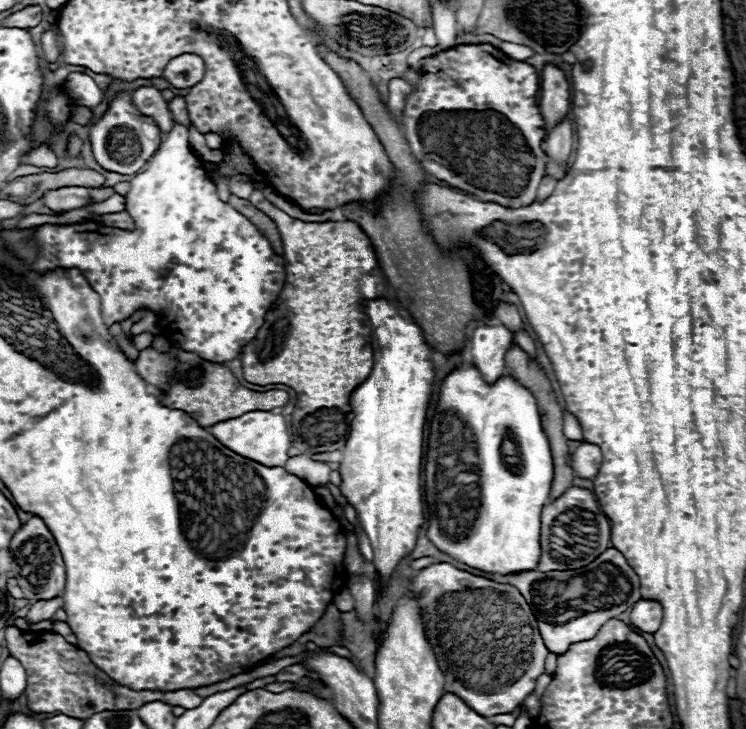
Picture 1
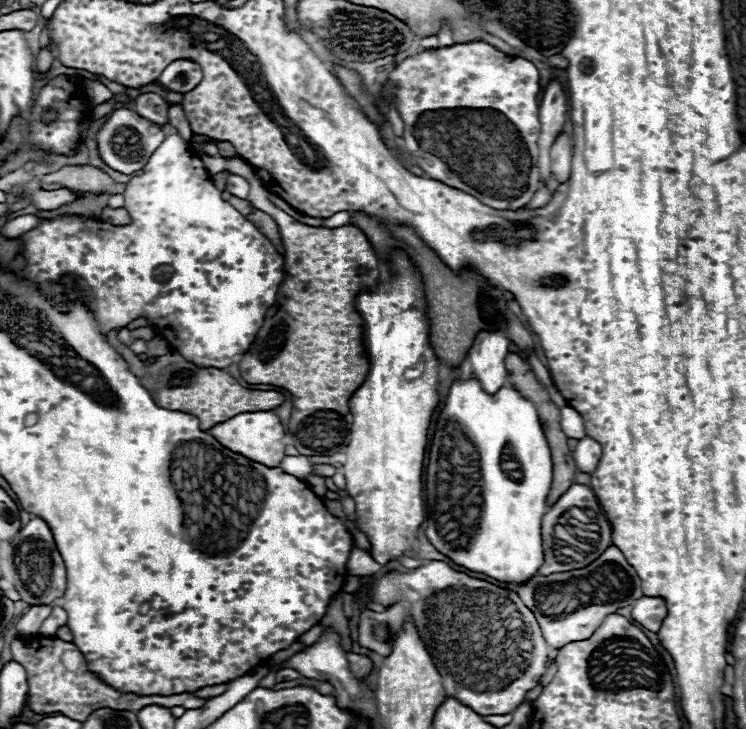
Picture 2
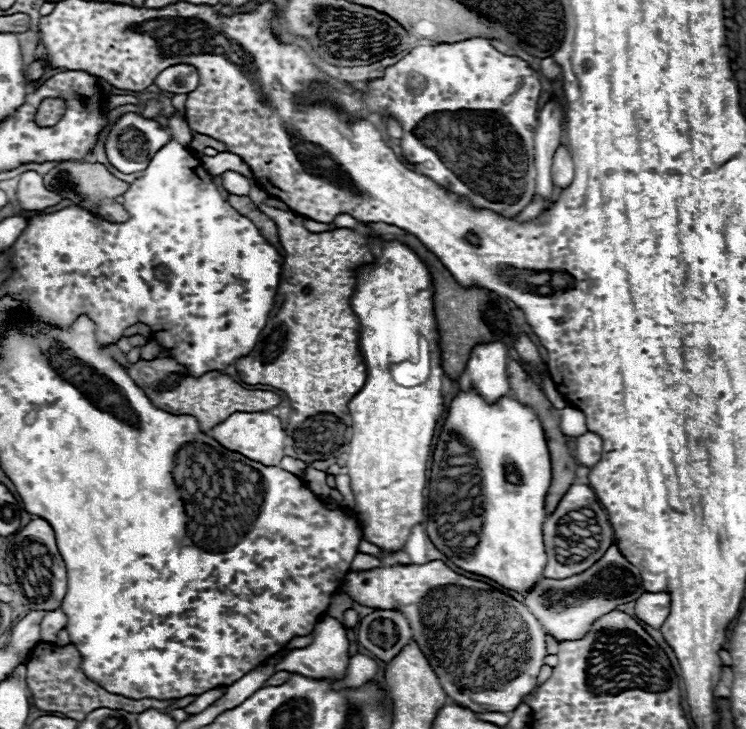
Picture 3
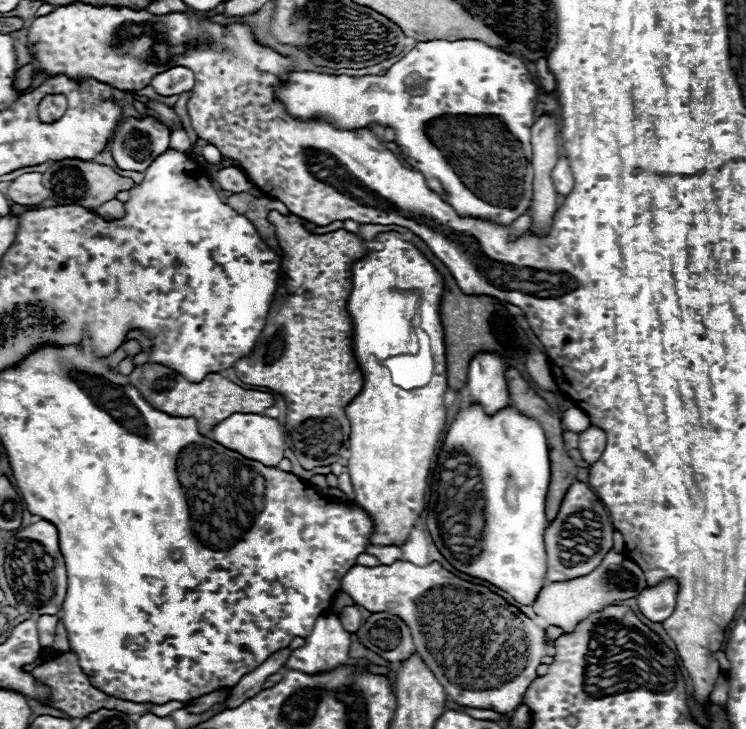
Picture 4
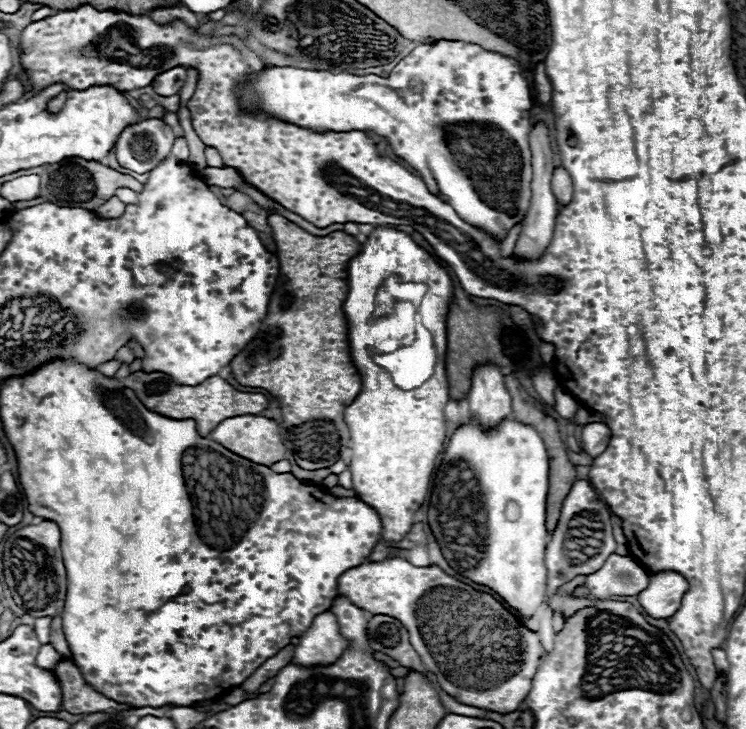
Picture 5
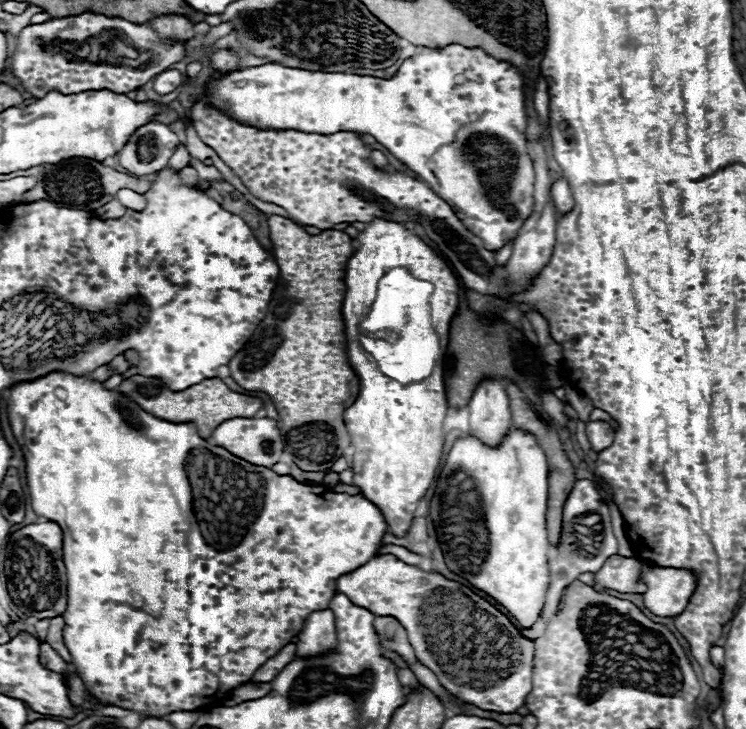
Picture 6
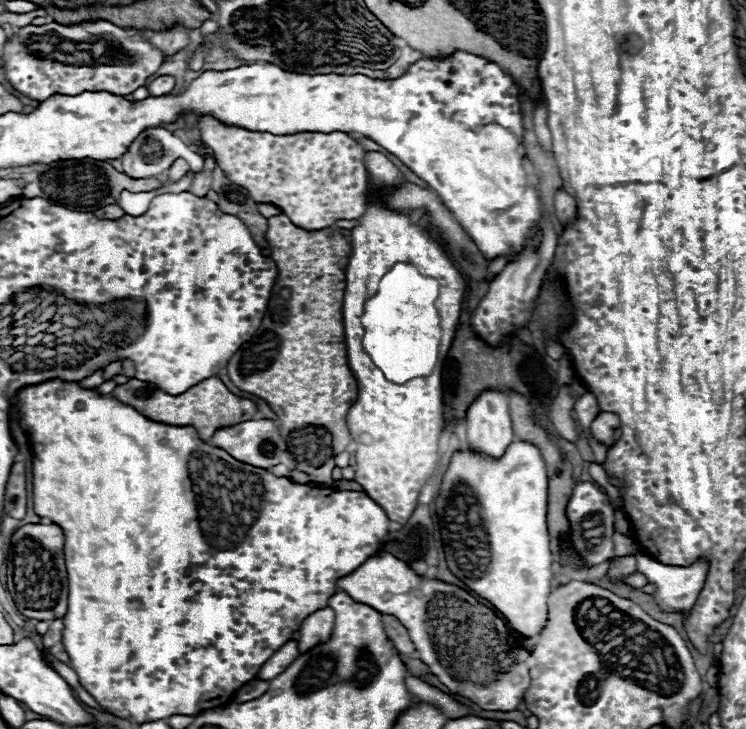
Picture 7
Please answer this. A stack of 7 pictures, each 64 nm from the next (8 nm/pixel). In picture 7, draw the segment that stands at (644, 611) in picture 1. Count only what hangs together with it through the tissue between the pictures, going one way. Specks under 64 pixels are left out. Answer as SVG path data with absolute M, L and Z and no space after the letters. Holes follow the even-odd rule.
M638 554L638 570L656 584L656 602L662 610L684 612L692 606L704 588L708 576L708 562L696 560L690 566L666 566L650 558L648 554Z

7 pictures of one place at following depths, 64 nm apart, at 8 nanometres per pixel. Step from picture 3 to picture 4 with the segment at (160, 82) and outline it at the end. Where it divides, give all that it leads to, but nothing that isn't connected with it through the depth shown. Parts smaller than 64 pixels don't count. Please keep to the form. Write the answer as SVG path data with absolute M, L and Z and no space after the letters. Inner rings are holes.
M174 66L174 68L154 76L150 86L162 96L174 96L174 94L194 88L194 72L188 70L186 66Z

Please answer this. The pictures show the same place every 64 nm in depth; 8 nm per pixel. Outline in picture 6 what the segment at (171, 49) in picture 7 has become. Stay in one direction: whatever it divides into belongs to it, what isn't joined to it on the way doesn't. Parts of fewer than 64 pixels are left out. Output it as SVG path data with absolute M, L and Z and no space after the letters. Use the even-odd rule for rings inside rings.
M160 16L152 22L152 28L160 38L172 38L176 42L186 42L194 36L194 24L184 16Z

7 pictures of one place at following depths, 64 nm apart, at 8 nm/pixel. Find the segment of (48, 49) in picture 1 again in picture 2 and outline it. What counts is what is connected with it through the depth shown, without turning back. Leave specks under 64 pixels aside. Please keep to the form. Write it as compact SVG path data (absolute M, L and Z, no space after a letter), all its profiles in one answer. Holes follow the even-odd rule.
M50 48L40 50L38 56L36 56L36 72L44 74L44 72L52 66L52 62L54 62L54 54L52 54L52 50L50 50Z

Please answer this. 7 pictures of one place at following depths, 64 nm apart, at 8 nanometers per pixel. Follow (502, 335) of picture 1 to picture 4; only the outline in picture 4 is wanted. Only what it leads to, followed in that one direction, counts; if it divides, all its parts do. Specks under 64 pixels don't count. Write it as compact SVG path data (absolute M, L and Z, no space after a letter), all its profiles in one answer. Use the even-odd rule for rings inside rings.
M478 354L470 362L468 390L472 402L480 404L488 416L510 406L504 362L498 354Z

